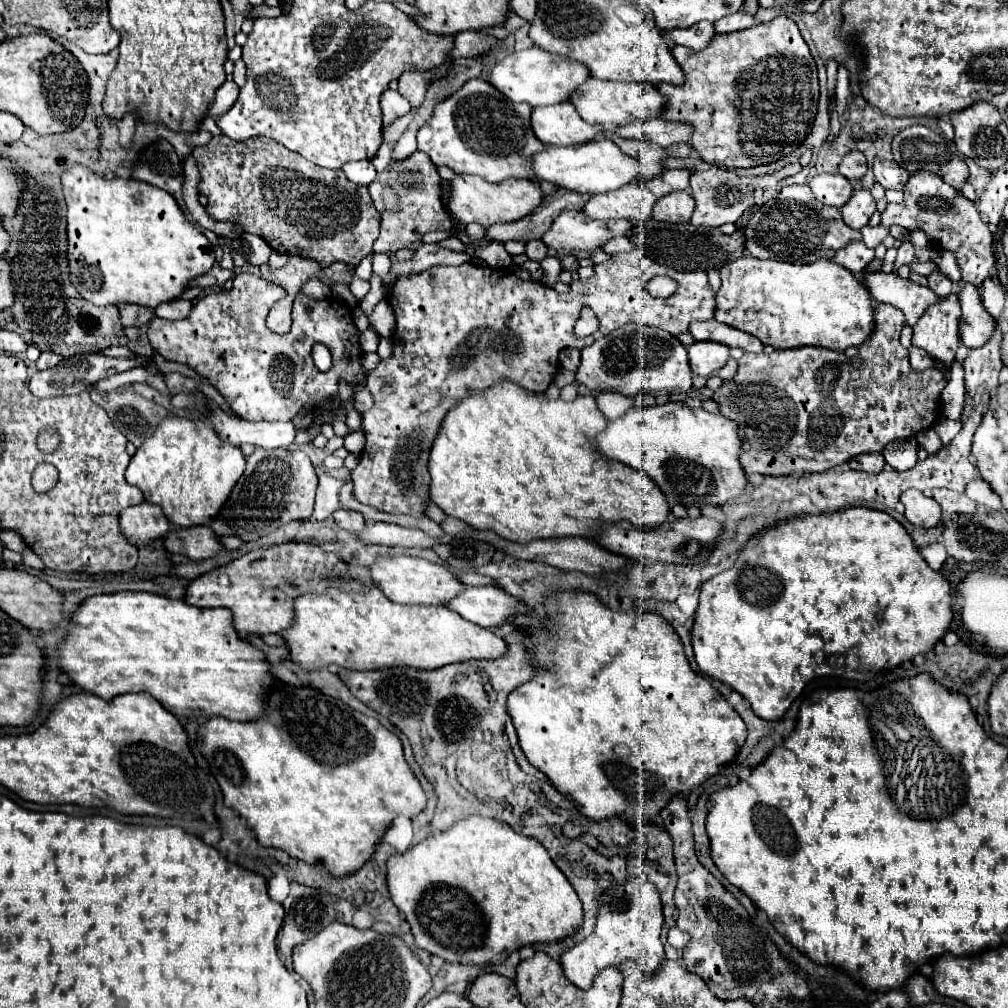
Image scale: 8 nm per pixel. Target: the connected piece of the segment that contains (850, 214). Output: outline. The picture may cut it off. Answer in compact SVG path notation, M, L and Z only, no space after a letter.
M854 190L850 202L846 202L846 206L842 206L840 210L842 210L844 222L850 228L860 230L868 224L870 216L876 212L876 200L868 190Z

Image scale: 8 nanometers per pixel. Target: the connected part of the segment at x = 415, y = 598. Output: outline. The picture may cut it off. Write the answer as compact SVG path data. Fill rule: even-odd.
M380 556L370 568L372 580L378 588L398 604L420 604L420 606L446 606L456 594L464 590L464 584L442 564L428 562L414 556Z

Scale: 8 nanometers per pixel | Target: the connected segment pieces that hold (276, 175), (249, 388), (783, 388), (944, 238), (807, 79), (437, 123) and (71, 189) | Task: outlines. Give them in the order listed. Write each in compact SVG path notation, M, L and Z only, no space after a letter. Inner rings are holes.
M214 136L206 146L194 148L192 156L200 170L198 190L208 198L206 212L214 220L236 222L246 232L264 238L272 250L312 258L322 266L330 266L340 260L356 268L364 256L372 254L372 244L378 238L380 214L372 206L368 188L350 182L342 170L320 168L300 154L290 152L286 146L262 136L254 136L246 142Z
M240 272L234 278L234 288L230 292L218 290L210 292L204 298L196 302L192 312L184 320L162 320L154 318L150 322L148 338L156 352L160 352L166 360L182 362L188 368L192 368L198 376L208 380L226 400L230 410L250 422L288 422L292 420L300 410L312 410L316 404L324 402L326 398L334 396L338 392L338 382L344 380L348 384L360 384L366 378L366 370L362 368L360 360L364 356L364 350L360 346L360 330L354 324L352 308L348 310L332 310L330 300L312 300L304 294L298 294L292 306L292 328L288 334L274 334L266 326L266 316L274 302L278 302L286 292L280 286L272 286L264 278L248 272ZM324 344L328 346L332 355L332 368L328 372L320 372L312 362L312 346Z
M878 304L876 306L876 328L870 340L866 340L860 346L860 356L858 358L848 358L844 352L834 352L834 350L822 350L822 348L798 348L798 350L774 350L770 354L760 352L760 354L744 354L738 362L738 374L724 382L722 388L718 388L714 392L714 400L720 406L720 414L726 414L726 418L734 418L742 430L742 468L746 470L746 474L752 472L760 472L764 476L786 476L786 474L796 474L796 472L826 472L834 466L840 466L844 462L848 462L852 456L862 454L862 452L882 452L884 446L888 442L894 442L894 438L914 438L920 430L930 428L936 418L938 418L938 400L940 394L946 386L946 378L942 376L940 370L924 370L924 372L916 372L912 370L910 362L908 362L908 350L900 344L900 330L906 324L902 310L898 310L892 304Z
M930 172L912 174L904 186L904 202L892 204L882 212L884 226L904 226L908 232L922 230L932 246L950 250L962 270L962 282L970 282L982 286L986 278L992 276L994 268L994 252L992 252L992 232L988 224L982 220L974 202L964 194L946 186L942 178Z
M778 16L766 24L756 24L740 32L716 34L714 42L702 52L674 46L672 54L682 66L686 82L682 86L658 86L668 100L664 116L666 120L688 122L694 126L694 138L690 138L690 144L704 162L728 170L770 164L792 154L810 134L820 98L816 62L798 26L788 16Z
M474 78L468 80L450 98L436 104L432 118L416 134L418 150L426 152L436 166L448 166L456 174L476 174L494 184L504 182L508 178L530 180L534 178L534 172L530 170L532 156L546 148L546 144L538 142L538 138L534 138L534 132L530 130L530 114L532 108L526 102L512 102L502 92L498 92L490 82Z
M84 166L70 168L62 176L62 186L64 186L66 206L68 206L68 260L70 260L70 280L76 286L76 290L80 290L82 298L90 300L92 304L96 304L96 306L108 306L108 304L140 304L140 306L146 306L146 308L156 308L156 306L160 306L164 302L170 302L170 300L178 298L188 288L188 284L194 278L206 274L214 266L216 258L214 258L214 250L212 250L210 240L198 230L196 224L190 224L186 220L186 216L182 214L180 206L164 190L158 190L156 186L150 186L148 182L140 182L140 180L132 180L132 178L128 178L128 180L124 180L124 178L106 180L102 176L92 174Z

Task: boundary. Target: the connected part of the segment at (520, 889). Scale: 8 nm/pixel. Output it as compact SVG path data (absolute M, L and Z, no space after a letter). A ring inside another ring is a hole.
M470 816L462 822L458 822L454 828L442 832L442 834L434 834L426 840L422 840L420 844L416 844L414 848L406 850L404 854L392 856L388 860L388 890L392 896L392 902L396 904L396 908L404 914L404 918L408 920L408 924L412 926L412 934L416 940L416 946L444 958L446 962L458 962L458 964L500 964L504 962L510 952L520 950L522 946L528 944L550 944L556 940L562 940L566 936L572 936L576 930L580 930L582 920L584 920L584 912L582 912L582 902L576 896L572 884L566 880L566 876L556 868L556 864L552 862L552 858L548 856L548 852L544 850L544 846L540 842L536 842L534 838L528 838L524 834L514 832L508 824L500 822L500 820L492 820L492 818L484 818L484 816Z

